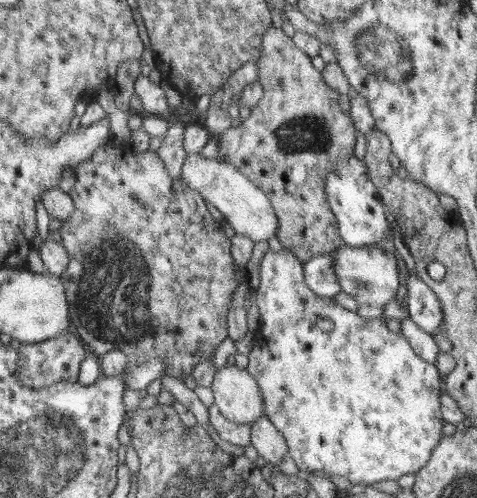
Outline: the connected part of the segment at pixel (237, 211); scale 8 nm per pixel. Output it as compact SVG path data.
M188 153L180 178L189 187L203 194L205 199L222 213L224 221L235 230L236 235L256 243L277 236L280 221L273 209L273 203L267 194L254 186L233 164L214 157L206 158L200 153Z

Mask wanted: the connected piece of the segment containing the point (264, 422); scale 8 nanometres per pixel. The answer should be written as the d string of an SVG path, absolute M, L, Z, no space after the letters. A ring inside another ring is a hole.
M263 416L252 424L252 446L256 448L260 463L278 466L289 452L283 434Z

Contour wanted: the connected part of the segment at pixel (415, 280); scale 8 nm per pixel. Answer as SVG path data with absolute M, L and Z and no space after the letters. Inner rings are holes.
M402 262L398 264L398 270L406 281L406 310L409 318L427 334L438 333L443 314L438 296L417 275L412 275Z

